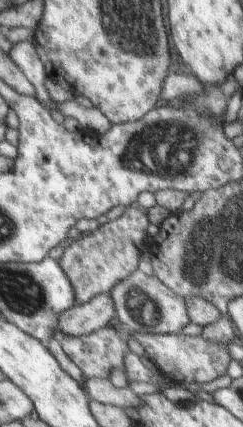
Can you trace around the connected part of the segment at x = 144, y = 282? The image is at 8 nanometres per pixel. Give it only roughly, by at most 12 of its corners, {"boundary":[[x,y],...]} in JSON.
{"boundary":[[136,270],[108,292],[120,325],[180,333],[183,298]]}

